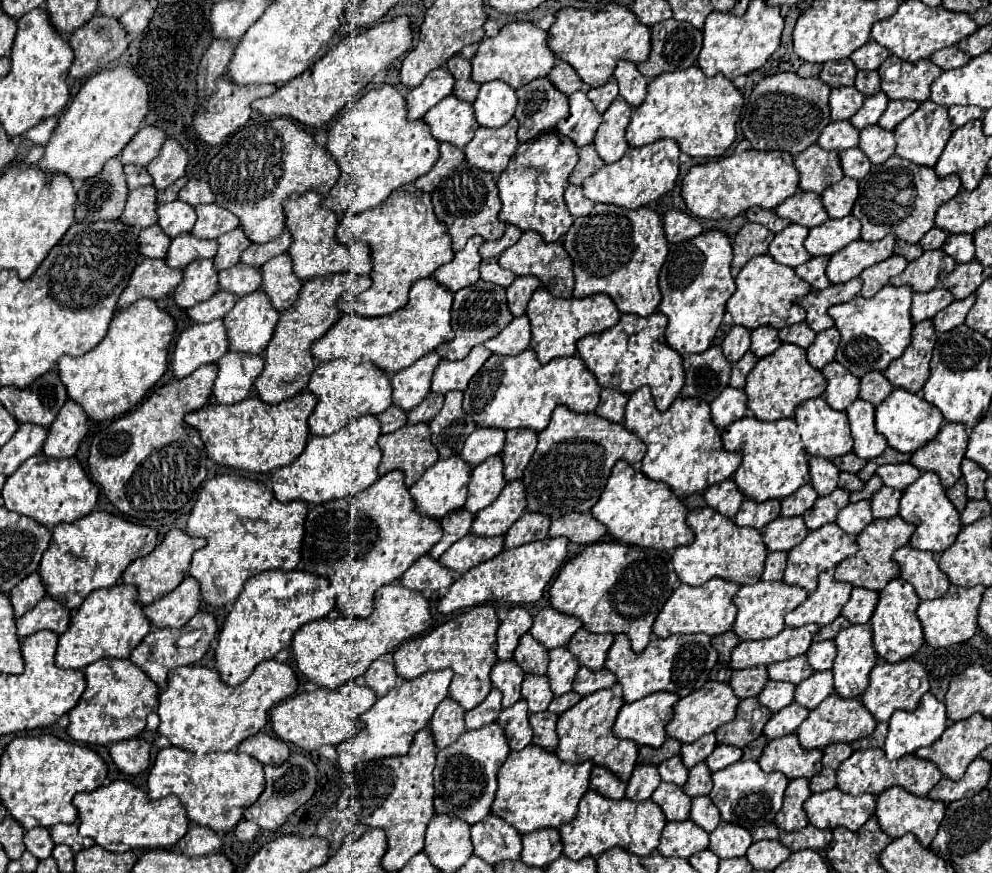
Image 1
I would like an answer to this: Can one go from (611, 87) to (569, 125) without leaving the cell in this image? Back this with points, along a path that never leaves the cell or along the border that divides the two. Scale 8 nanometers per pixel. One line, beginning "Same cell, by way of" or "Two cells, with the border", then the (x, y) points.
Two cells, with the border (586, 89), (587, 95), (589, 96), (589, 99), (593, 102), (595, 109), (599, 113), (603, 114)

